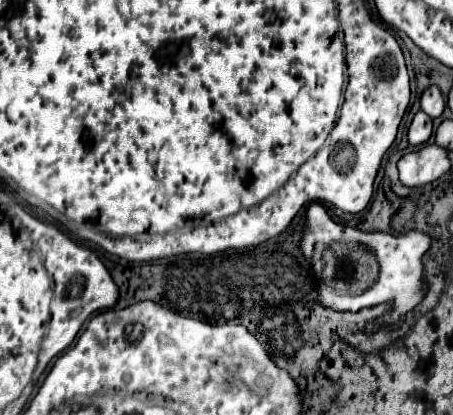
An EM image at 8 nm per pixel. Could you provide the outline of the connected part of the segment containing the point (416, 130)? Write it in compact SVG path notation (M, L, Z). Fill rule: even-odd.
M419 111L409 127L409 145L417 147L423 145L431 137L431 117L427 117L423 111Z

